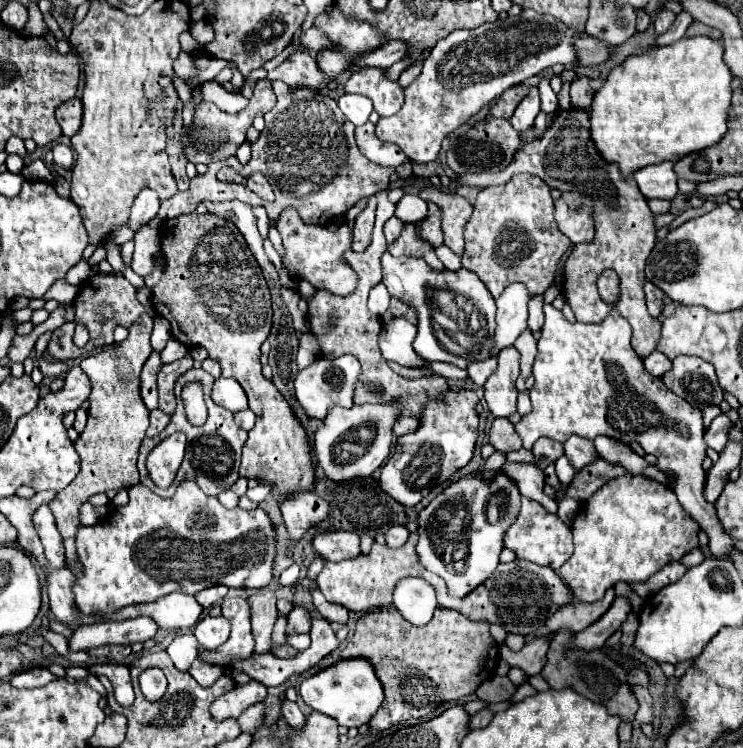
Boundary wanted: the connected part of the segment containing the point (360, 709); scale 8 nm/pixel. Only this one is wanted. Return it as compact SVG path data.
M348 659L338 661L336 665L308 677L300 685L302 699L316 709L318 713L334 717L344 727L360 727L372 719L372 715L378 711L378 707L384 701L382 685L372 669L372 665L366 659Z

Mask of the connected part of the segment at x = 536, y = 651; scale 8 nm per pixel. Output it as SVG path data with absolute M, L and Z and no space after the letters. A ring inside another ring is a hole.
M534 639L526 643L518 653L506 653L506 647L500 647L500 655L504 661L508 661L510 667L522 669L526 675L538 675L546 663L546 651L548 641L546 639Z

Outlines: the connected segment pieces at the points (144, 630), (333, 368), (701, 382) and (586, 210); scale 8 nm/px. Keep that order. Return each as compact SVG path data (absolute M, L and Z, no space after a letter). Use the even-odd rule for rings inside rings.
M136 617L136 619L126 619L126 621L106 621L98 625L82 625L76 627L70 641L68 649L72 653L76 651L88 651L94 647L102 645L132 645L132 643L144 643L148 639L154 639L158 633L158 625L150 617Z
M342 355L336 359L316 359L310 367L306 367L304 371L300 371L296 375L296 399L302 405L302 409L306 411L308 417L314 419L324 419L326 411L330 405L340 405L340 407L352 407L352 391L354 391L354 383L360 375L360 363L354 355Z
M680 355L672 363L672 371L662 377L670 391L674 391L678 397L686 399L698 409L720 405L724 397L716 379L716 371L710 363L690 355Z
M574 192L564 193L554 201L554 219L558 229L576 243L588 243L594 237L593 201L590 196L579 196ZM580 201L580 207L571 207Z

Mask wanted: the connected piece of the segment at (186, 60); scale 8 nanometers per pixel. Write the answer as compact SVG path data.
M180 51L180 55L176 57L176 61L174 61L174 73L176 73L180 79L188 79L188 77L194 73L192 57L190 57L186 51Z

